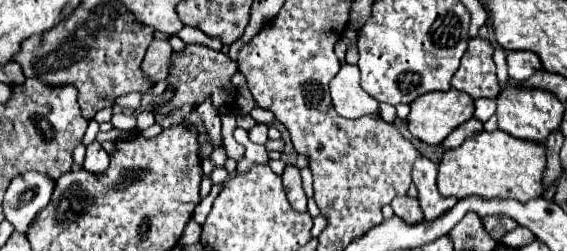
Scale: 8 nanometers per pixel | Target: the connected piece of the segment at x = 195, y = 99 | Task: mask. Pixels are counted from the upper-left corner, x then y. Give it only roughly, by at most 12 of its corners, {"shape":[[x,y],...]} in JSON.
{"shape":[[206,45],[172,53],[168,115],[206,99],[234,107],[238,61]]}

